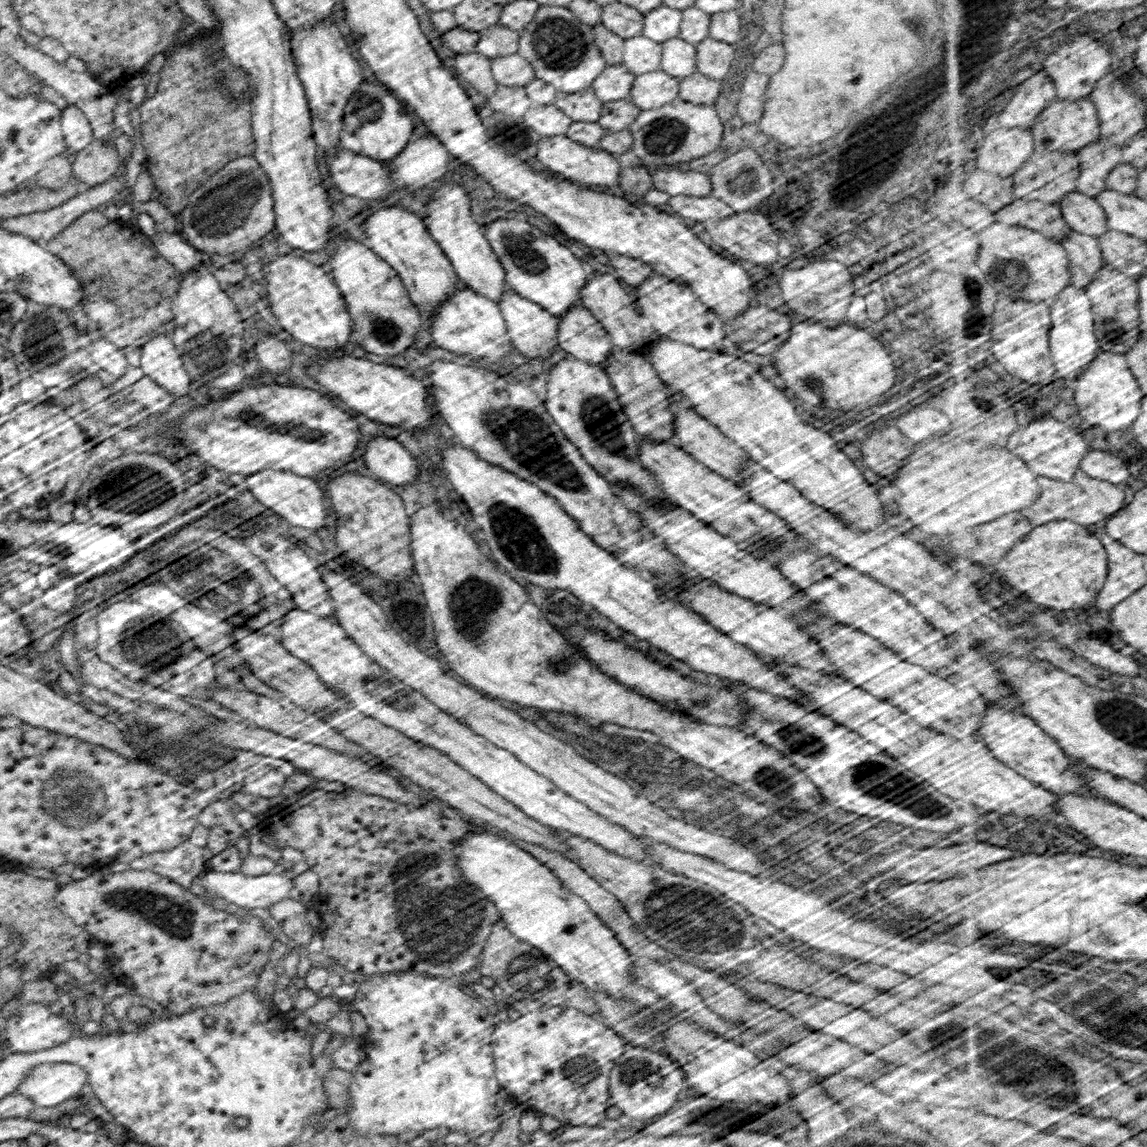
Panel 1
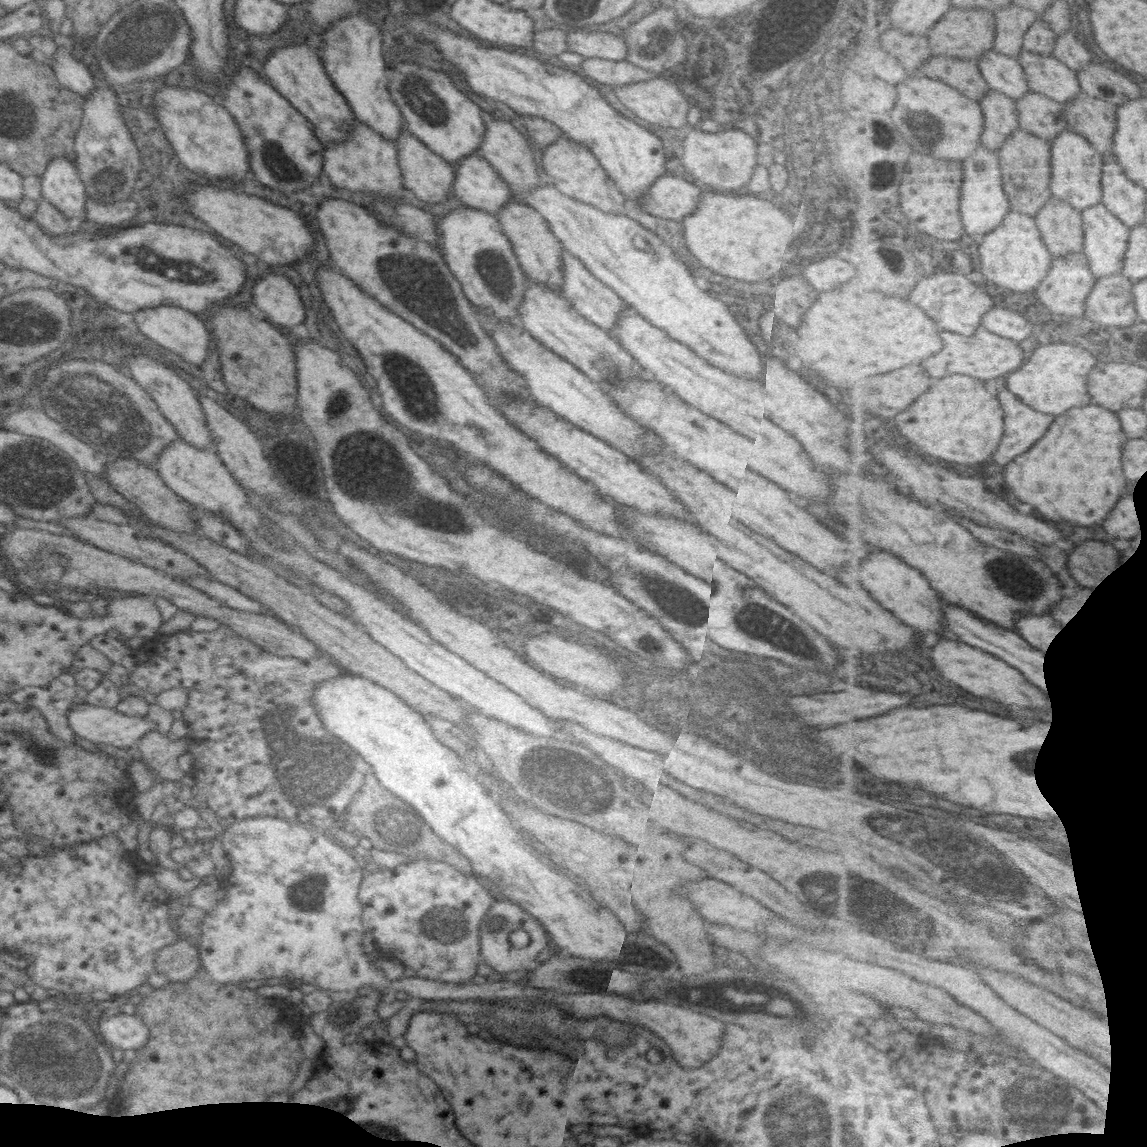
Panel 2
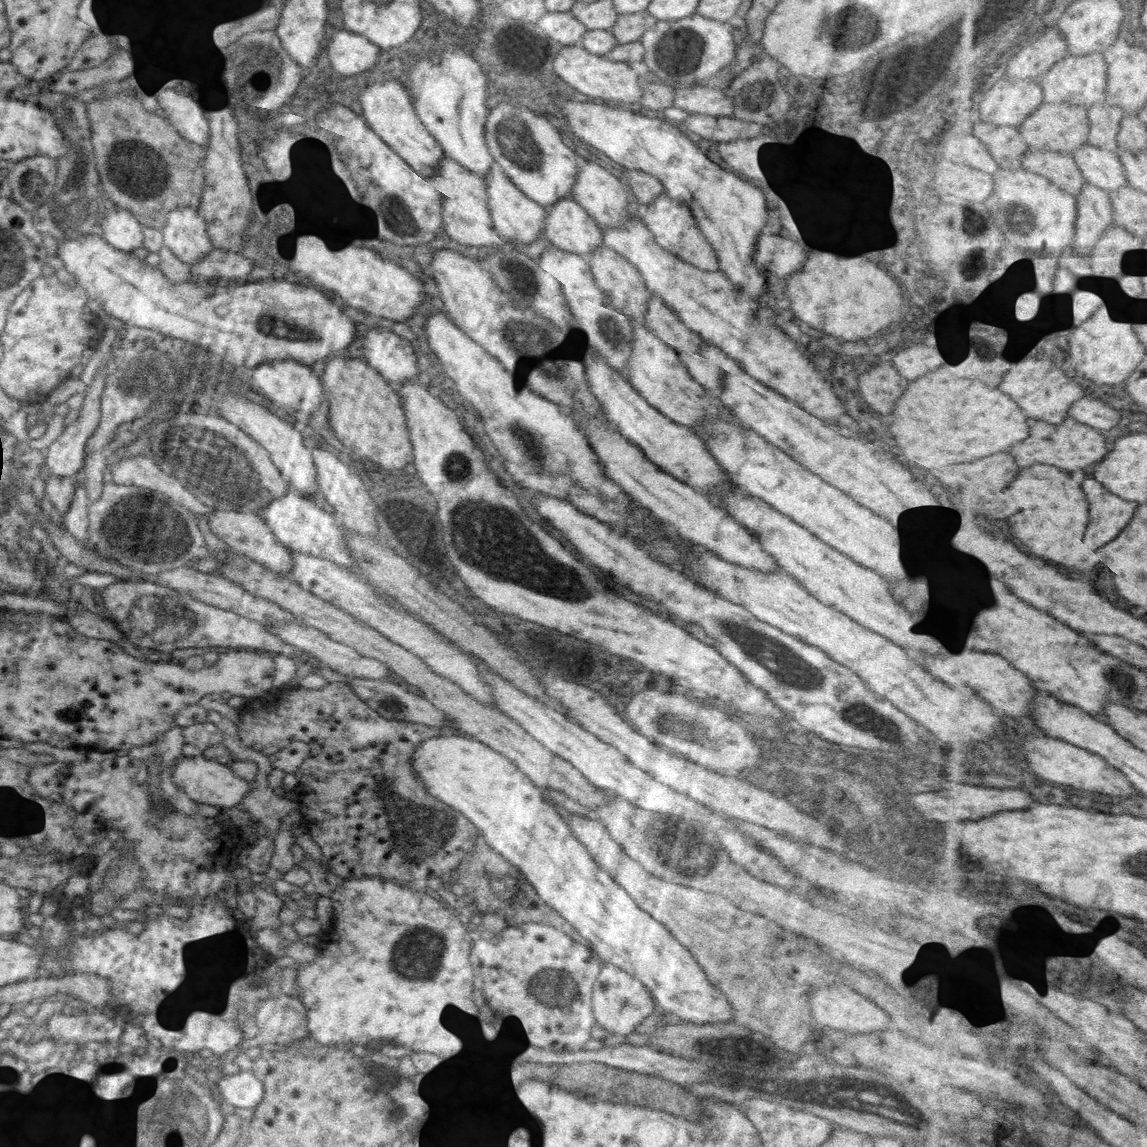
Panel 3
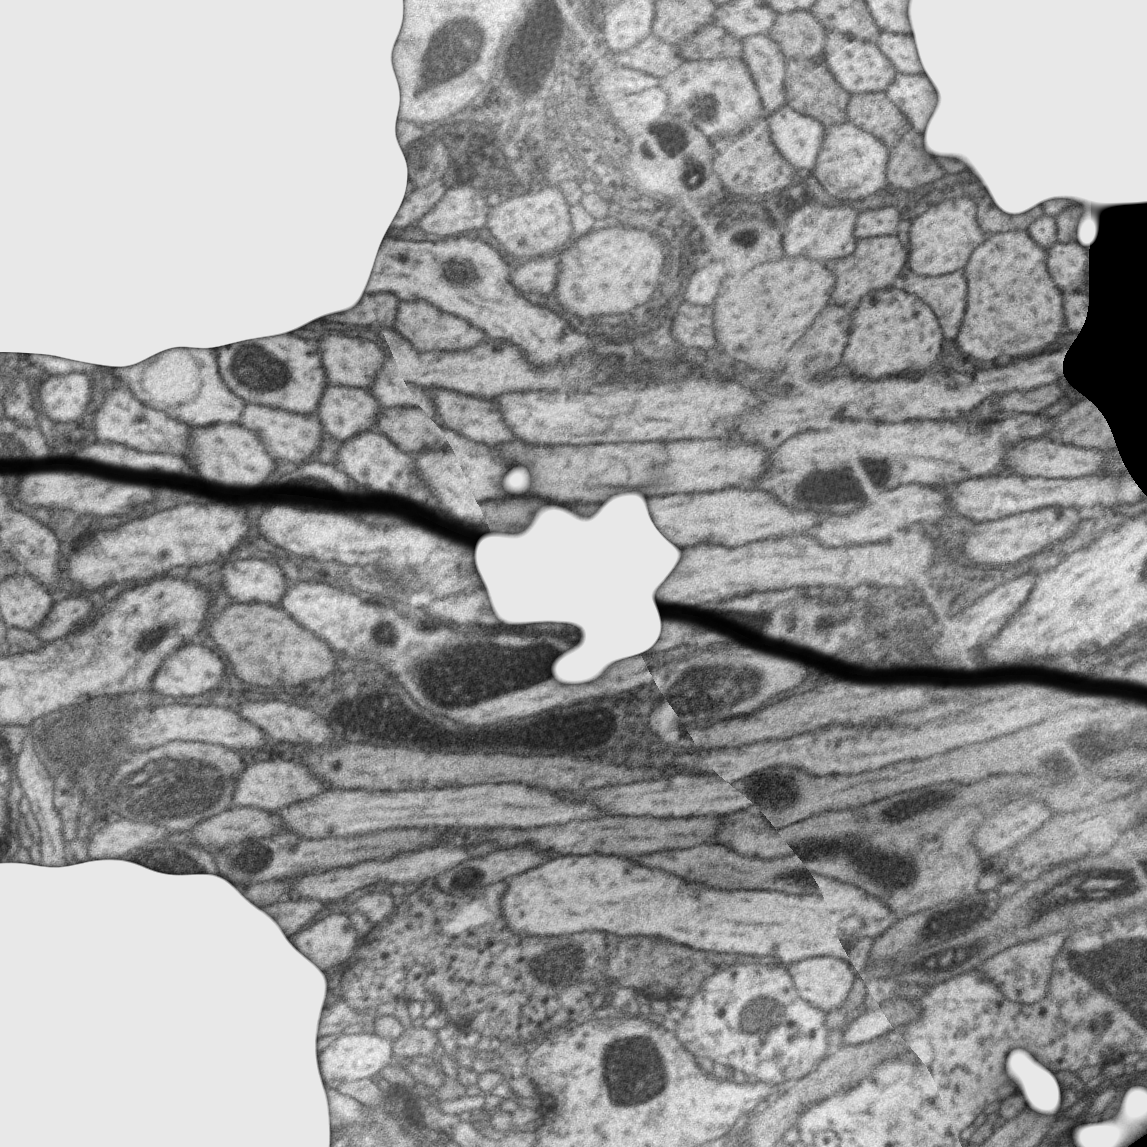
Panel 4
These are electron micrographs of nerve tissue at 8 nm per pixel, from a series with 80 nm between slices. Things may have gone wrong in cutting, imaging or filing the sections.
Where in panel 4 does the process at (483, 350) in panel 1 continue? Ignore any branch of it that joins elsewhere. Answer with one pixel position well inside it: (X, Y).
(231, 463)

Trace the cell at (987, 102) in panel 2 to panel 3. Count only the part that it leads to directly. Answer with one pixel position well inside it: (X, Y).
(1096, 207)

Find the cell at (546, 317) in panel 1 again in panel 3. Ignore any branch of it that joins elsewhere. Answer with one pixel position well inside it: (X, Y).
(518, 219)

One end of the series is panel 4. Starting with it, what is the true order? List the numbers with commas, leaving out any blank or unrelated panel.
4, 3, 2, 1

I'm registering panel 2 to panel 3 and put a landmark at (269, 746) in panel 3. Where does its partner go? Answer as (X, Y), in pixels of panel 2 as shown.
(157, 687)

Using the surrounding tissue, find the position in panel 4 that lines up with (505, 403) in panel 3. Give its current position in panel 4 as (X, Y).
(386, 547)

